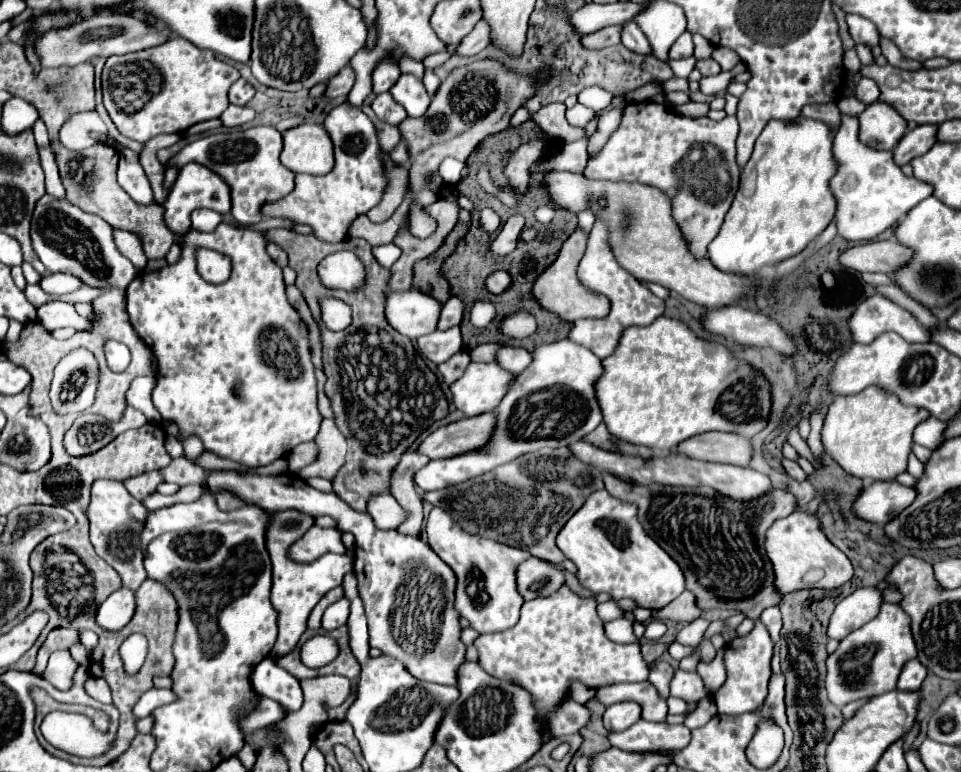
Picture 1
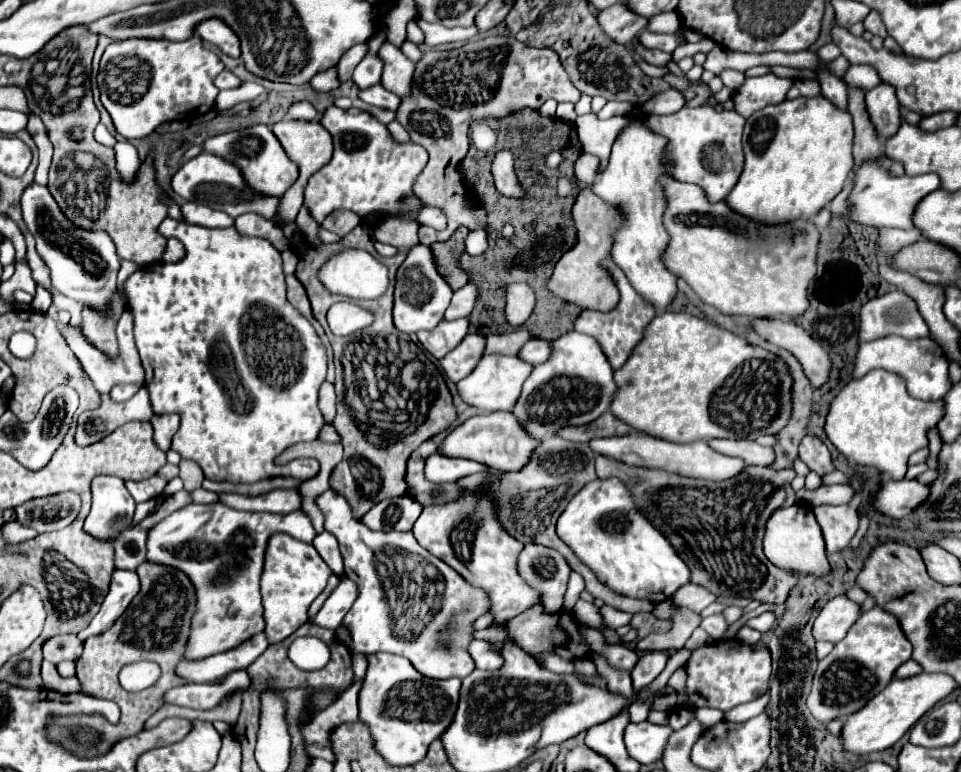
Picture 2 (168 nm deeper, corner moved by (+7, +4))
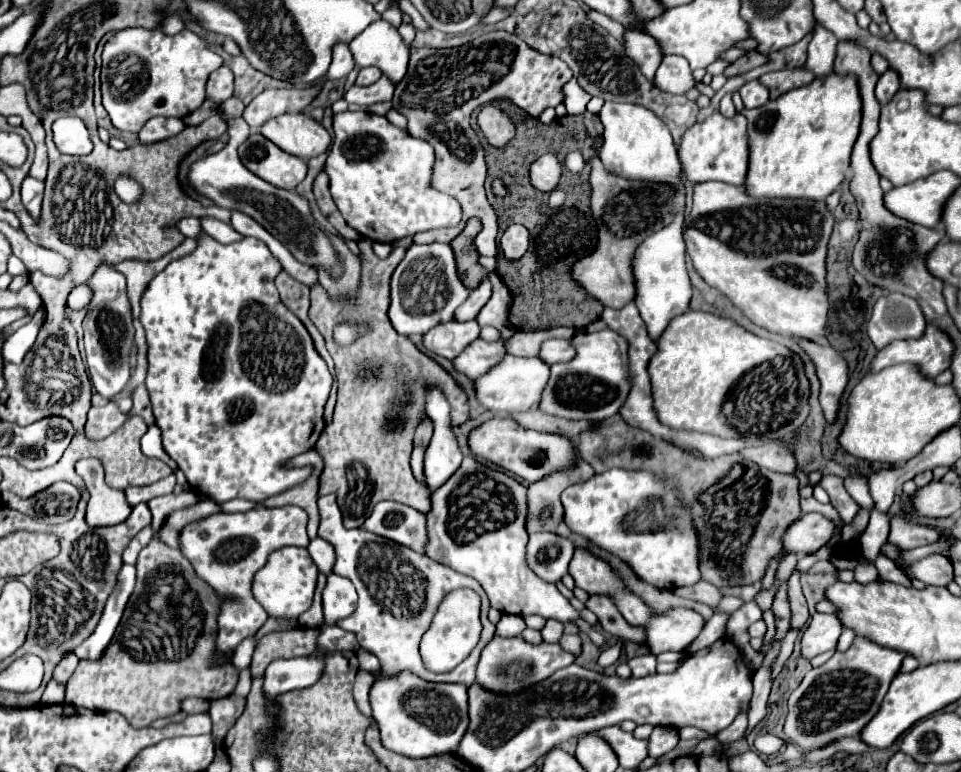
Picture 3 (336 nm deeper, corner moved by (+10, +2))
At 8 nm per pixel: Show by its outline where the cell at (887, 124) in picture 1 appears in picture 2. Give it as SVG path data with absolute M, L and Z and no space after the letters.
M881 82L879 86L875 86L873 90L867 92L865 96L867 102L867 112L879 132L881 138L889 138L899 130L901 124L901 114L897 112L897 96L895 96L895 88Z

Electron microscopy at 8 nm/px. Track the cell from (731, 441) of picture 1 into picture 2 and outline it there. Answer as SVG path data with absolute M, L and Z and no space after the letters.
M715 438L707 440L711 448L725 456L735 456L745 460L745 464L757 464L757 466L771 466L775 460L773 448L765 448L757 442L747 442L747 440L725 440L725 438Z

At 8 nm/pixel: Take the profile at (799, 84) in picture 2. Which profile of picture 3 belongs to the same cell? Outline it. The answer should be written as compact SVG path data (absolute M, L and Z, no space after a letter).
M786 68L778 72L768 72L760 78L760 82L770 88L770 98L778 98L790 90L796 90L800 86L808 86L814 80L814 74L808 74L804 68Z

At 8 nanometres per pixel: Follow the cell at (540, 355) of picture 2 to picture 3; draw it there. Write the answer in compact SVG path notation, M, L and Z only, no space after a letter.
M546 340L540 346L540 354L538 354L548 366L556 364L556 362L566 362L574 356L574 350L570 350L570 340Z

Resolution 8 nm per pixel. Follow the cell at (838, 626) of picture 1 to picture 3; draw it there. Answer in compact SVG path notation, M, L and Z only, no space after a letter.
M814 614L802 636L802 656L814 658L826 650L836 650L844 626L834 614Z

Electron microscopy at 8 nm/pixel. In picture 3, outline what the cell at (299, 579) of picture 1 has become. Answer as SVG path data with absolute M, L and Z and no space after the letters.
M284 546L274 550L268 556L264 568L260 568L254 576L254 598L262 604L270 618L286 618L288 622L298 624L302 612L306 612L312 604L314 590L316 590L318 568L314 566L306 548L298 546Z

